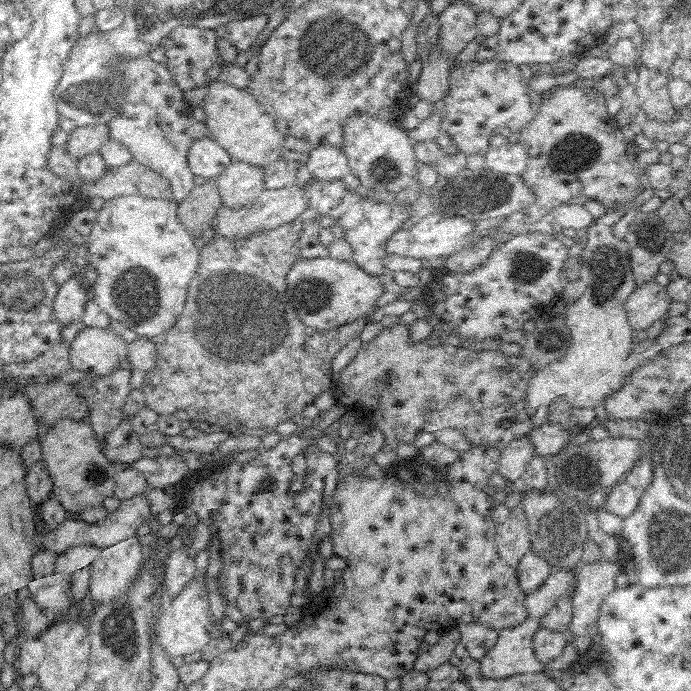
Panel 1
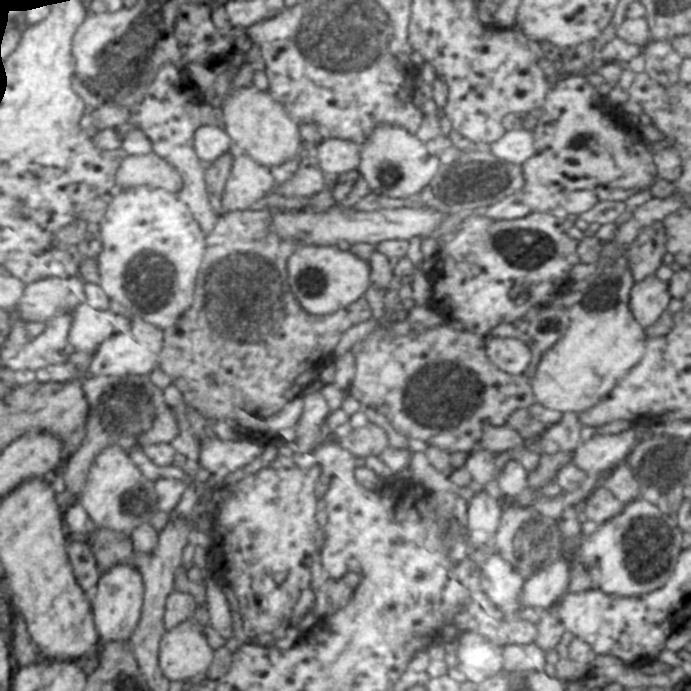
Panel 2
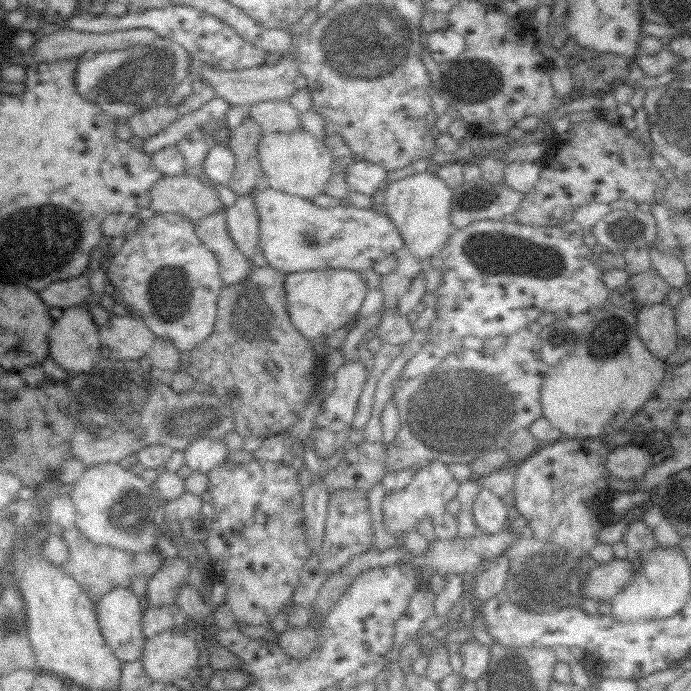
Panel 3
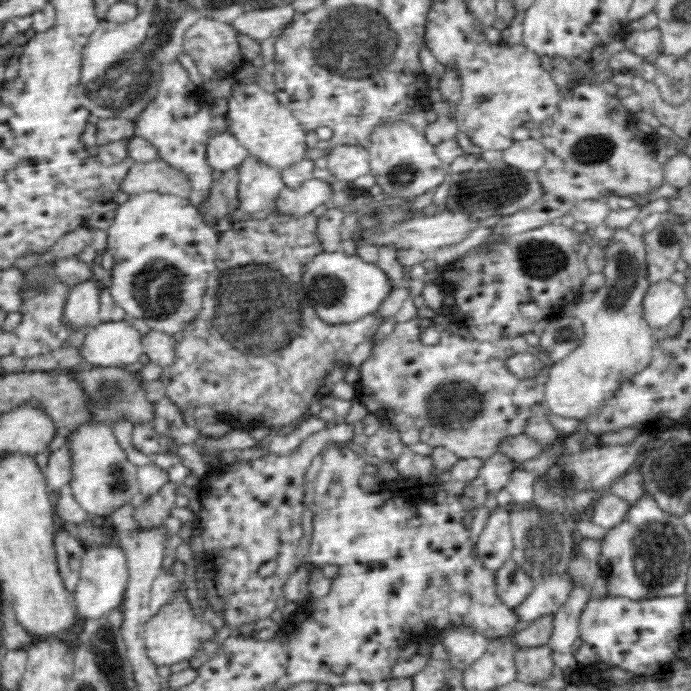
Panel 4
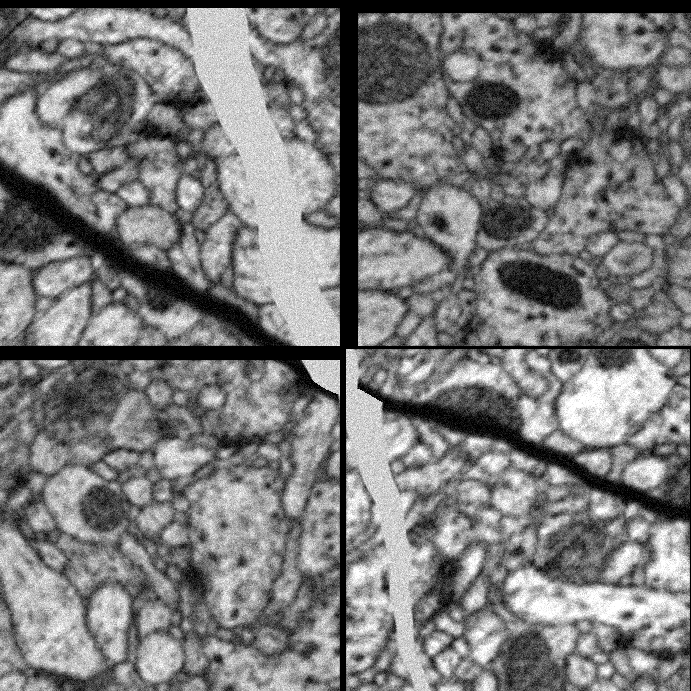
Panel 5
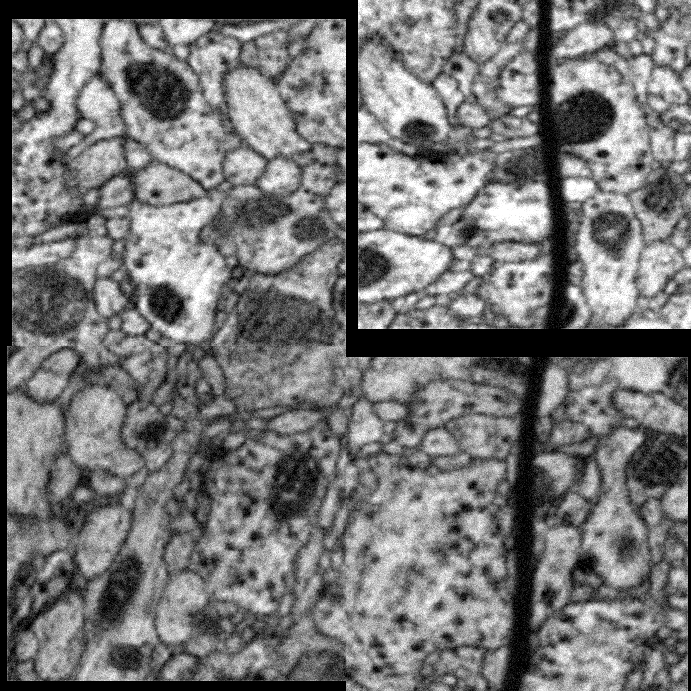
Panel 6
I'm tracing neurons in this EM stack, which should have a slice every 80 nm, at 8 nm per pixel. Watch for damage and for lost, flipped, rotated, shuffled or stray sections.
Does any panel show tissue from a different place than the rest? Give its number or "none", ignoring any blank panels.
none

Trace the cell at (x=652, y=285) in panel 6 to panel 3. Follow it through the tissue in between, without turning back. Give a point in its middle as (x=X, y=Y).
(x=657, y=324)

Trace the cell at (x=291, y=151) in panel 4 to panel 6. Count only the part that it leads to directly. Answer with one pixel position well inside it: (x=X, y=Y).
(x=260, y=117)

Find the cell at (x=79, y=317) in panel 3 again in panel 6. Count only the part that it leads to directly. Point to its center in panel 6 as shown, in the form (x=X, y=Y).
(x=110, y=301)

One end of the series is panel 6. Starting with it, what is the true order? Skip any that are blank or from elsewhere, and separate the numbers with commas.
6, 1, 4, 2, 5, 3

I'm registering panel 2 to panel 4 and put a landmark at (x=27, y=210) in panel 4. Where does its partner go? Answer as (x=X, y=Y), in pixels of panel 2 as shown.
(x=14, y=199)

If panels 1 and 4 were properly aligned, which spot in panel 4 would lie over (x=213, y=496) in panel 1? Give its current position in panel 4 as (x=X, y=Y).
(x=231, y=489)

